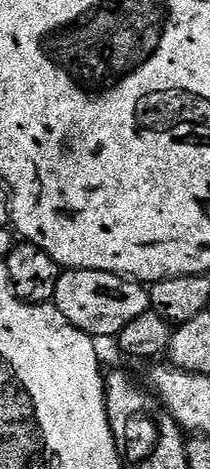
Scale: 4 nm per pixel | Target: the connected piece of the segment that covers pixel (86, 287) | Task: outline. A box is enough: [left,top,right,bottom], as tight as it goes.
[54,269,150,340]

